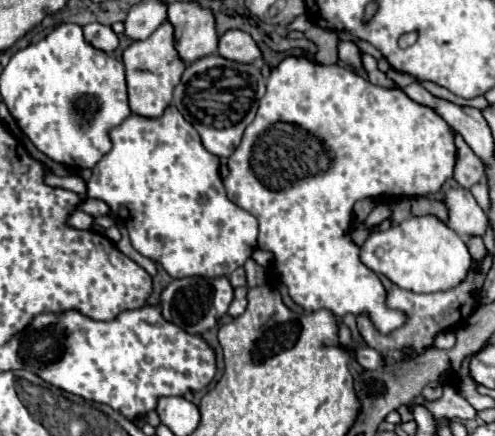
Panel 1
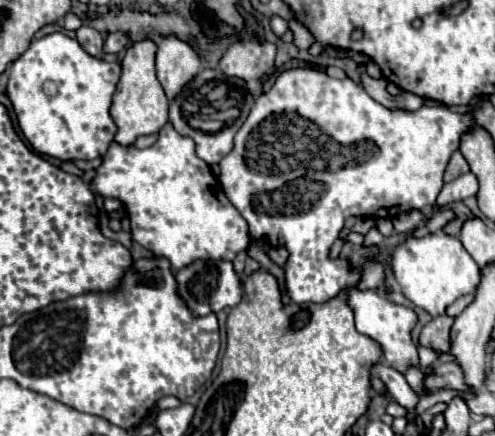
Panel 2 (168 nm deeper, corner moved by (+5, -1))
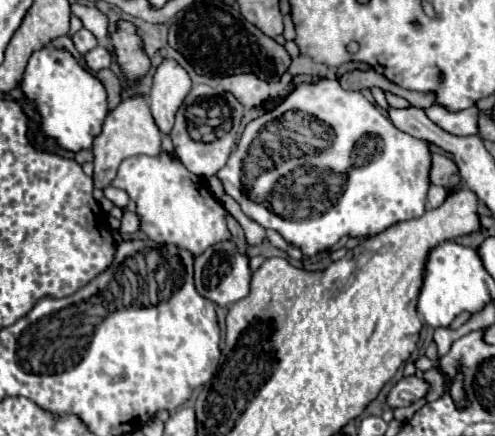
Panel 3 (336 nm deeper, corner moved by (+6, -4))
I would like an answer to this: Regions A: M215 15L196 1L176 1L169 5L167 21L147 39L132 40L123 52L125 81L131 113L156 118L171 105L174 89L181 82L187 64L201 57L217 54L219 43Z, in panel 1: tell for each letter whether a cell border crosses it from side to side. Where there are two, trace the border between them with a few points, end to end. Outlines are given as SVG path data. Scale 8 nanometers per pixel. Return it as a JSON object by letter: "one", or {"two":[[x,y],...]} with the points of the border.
{"A":{"two":[[167,21],[173,26],[173,37],[177,53],[187,63]]}}

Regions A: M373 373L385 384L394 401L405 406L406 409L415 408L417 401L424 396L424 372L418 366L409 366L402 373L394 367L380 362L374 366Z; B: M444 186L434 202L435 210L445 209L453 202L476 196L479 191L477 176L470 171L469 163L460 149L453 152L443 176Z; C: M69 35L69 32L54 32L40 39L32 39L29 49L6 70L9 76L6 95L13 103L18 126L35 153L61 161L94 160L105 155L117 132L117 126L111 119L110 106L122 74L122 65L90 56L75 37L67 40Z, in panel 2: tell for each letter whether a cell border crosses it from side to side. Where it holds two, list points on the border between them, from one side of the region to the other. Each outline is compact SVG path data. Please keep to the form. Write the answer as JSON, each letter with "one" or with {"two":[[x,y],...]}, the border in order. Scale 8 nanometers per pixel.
{"A":{"two":[[404,373],[404,379],[408,385],[420,396]]},"B":{"two":[[470,171],[462,173],[444,183]]},"C":"one"}

